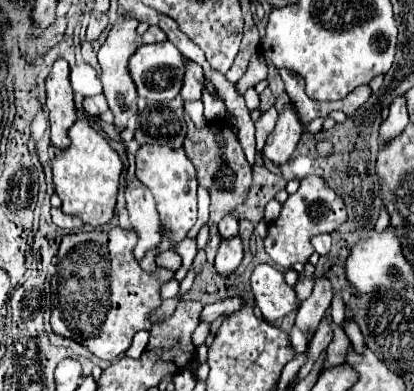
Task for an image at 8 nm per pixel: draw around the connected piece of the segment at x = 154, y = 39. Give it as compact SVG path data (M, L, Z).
M148 27L146 33L142 35L142 43L158 43L158 41L166 41L166 35L162 33L160 27Z

